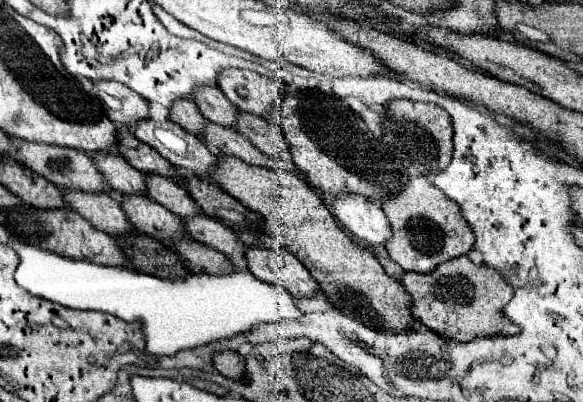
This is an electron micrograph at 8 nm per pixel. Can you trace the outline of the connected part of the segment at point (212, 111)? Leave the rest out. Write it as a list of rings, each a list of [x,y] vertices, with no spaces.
[[[199,88],[195,92],[195,100],[193,100],[201,114],[219,126],[225,128],[235,128],[237,126],[237,114],[239,110],[227,100],[227,96],[219,90],[219,88]]]

